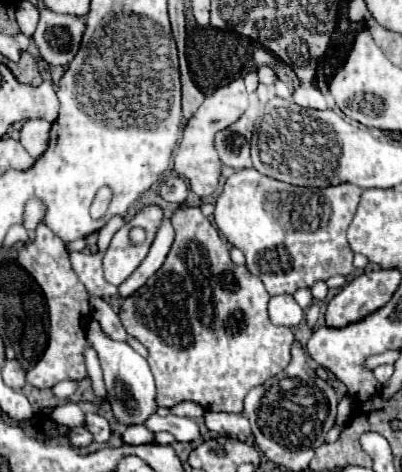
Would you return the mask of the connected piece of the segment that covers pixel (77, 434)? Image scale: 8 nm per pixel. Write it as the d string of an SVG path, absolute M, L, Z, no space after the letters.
M72 427L68 431L68 441L74 447L88 447L92 443L92 435L84 427Z

